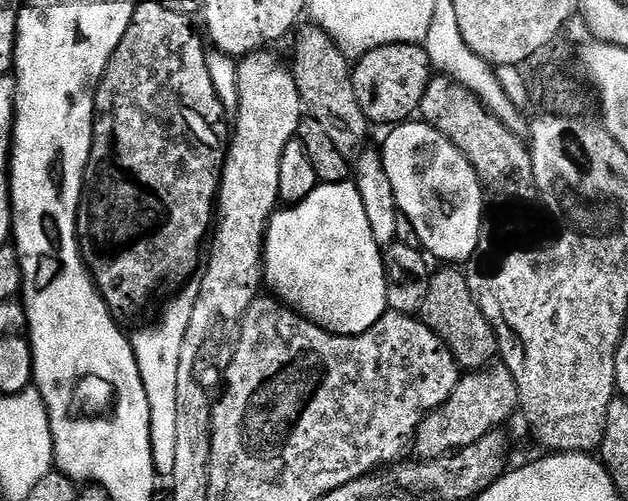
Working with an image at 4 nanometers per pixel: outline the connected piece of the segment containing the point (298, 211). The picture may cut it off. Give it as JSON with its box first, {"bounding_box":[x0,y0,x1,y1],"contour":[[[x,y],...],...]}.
{"bounding_box":[264,182,389,335],"contour":[[[355,182],[346,183],[320,183],[310,197],[306,197],[300,203],[294,203],[277,210],[268,223],[268,232],[264,247],[264,278],[267,286],[272,286],[275,298],[283,301],[287,306],[297,310],[305,319],[312,320],[320,327],[331,331],[334,335],[361,335],[366,333],[371,327],[384,316],[384,312],[389,310],[388,305],[388,274],[384,271],[384,251],[382,243],[375,239],[374,229],[371,228],[369,217],[366,213],[366,205],[363,204],[362,197]]]}

